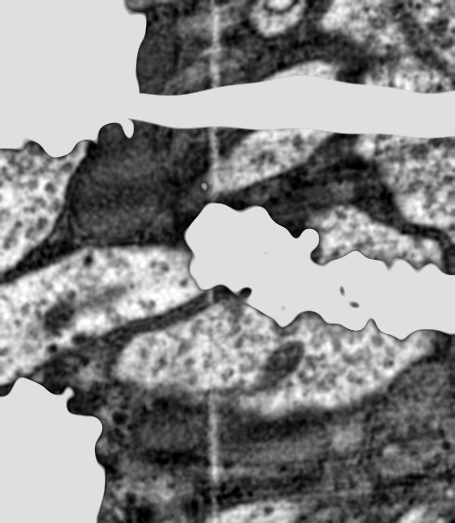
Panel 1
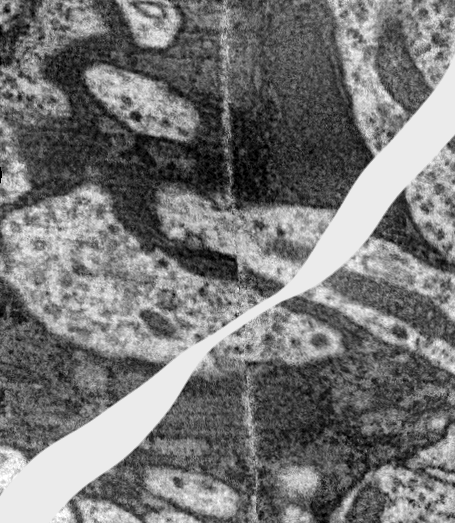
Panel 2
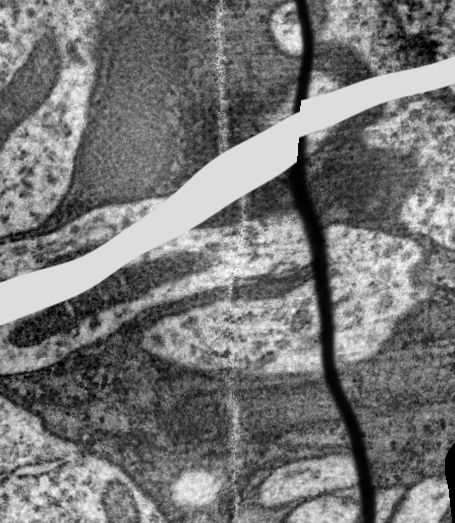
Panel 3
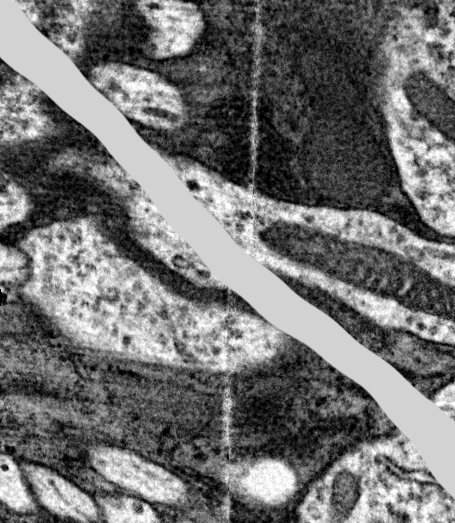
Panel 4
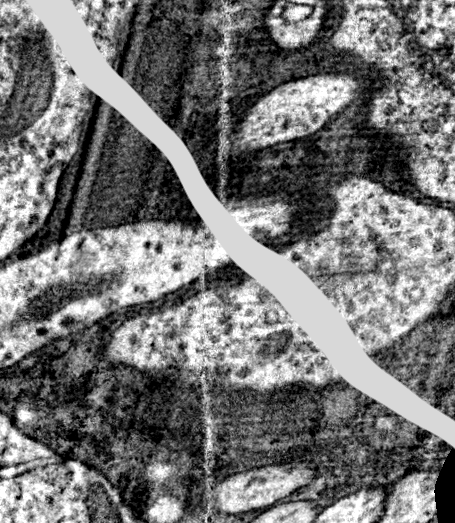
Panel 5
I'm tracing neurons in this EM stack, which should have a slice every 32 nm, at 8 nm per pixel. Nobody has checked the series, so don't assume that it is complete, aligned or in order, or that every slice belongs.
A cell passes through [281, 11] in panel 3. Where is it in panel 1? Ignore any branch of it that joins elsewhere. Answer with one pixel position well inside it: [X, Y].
[270, 25]

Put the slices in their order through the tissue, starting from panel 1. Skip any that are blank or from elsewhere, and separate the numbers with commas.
1, 5, 2, 3, 4

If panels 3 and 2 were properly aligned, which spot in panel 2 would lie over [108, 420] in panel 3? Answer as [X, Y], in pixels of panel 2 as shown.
[382, 421]

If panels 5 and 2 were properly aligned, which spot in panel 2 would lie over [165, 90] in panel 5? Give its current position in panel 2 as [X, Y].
[282, 84]

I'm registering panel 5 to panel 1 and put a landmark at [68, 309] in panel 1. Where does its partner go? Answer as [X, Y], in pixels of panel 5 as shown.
[57, 294]

